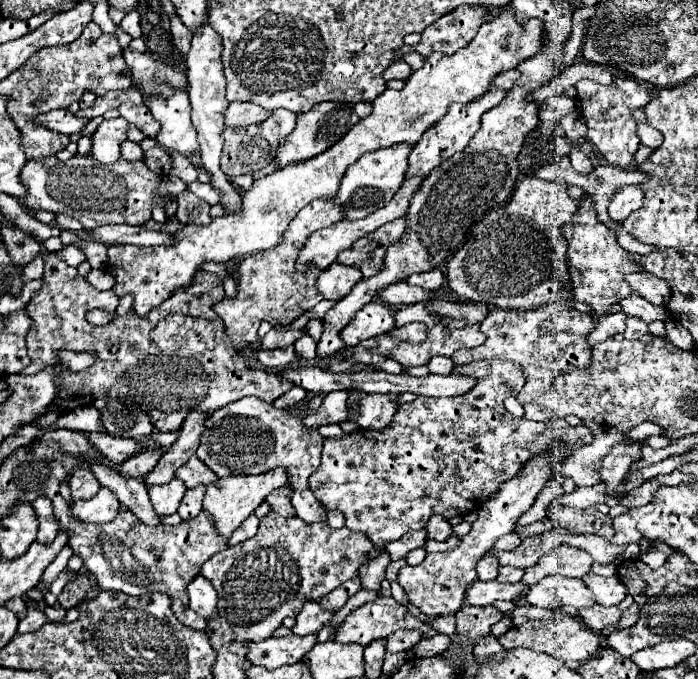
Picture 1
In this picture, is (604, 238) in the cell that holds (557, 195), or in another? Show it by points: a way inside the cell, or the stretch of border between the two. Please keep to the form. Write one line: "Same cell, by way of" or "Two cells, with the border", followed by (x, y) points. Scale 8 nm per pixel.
Two cells, with the border (570, 276), (566, 261), (567, 245), (562, 233), (562, 227), (567, 222), (570, 222), (571, 218), (577, 213), (580, 201)

